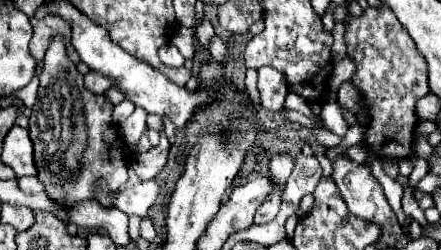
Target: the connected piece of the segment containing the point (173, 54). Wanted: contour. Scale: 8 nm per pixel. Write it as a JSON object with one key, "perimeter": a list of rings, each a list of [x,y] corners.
{"perimeter":[[[164,45],[160,49],[160,61],[168,67],[181,67],[184,65],[184,58],[174,45]]]}

